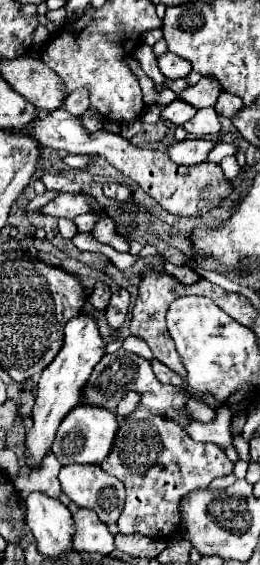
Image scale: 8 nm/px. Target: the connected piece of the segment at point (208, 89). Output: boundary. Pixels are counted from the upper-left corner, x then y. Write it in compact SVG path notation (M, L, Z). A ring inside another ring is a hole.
M203 77L197 85L187 87L187 89L179 95L179 99L191 103L191 105L197 107L197 109L203 109L203 107L213 107L213 105L217 103L221 91L223 91L223 87L221 87L221 83L219 83L217 79Z

